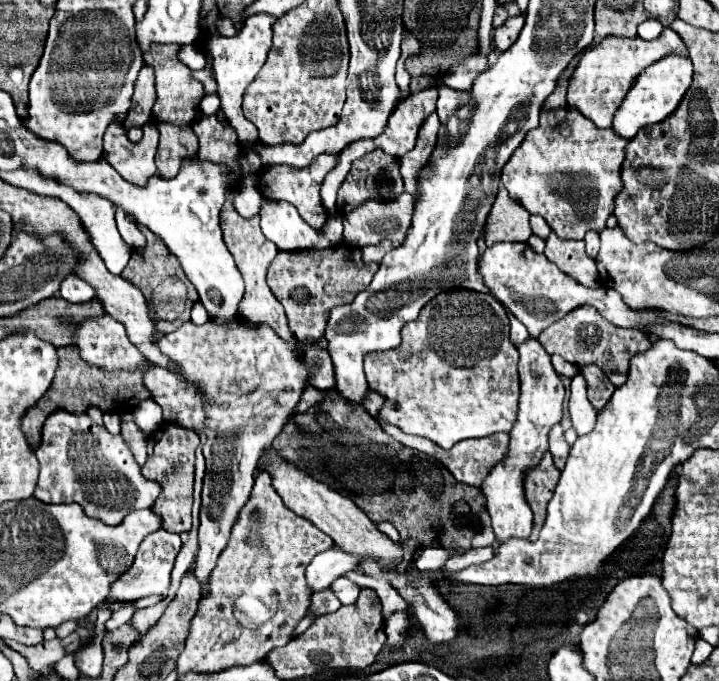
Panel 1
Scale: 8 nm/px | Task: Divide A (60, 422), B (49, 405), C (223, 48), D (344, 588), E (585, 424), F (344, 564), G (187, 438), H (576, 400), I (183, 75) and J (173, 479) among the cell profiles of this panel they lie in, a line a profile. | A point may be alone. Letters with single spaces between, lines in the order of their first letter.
A
B
C
D
E H
F
G J
I

